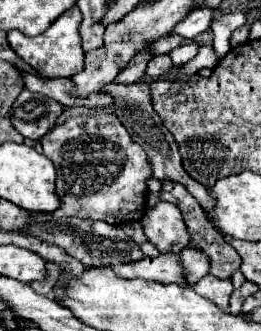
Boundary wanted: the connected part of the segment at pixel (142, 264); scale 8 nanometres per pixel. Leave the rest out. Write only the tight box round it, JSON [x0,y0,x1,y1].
[111,253,187,285]

